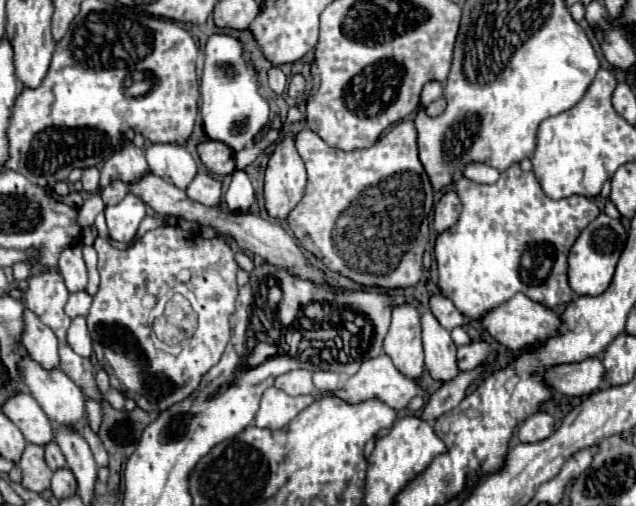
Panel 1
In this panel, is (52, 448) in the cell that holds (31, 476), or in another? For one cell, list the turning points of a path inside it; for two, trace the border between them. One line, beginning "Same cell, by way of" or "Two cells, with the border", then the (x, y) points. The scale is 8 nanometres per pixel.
Two cells, with the border (44, 446), (46, 463), (48, 464), (48, 467), (52, 469), (52, 471), (54, 471)

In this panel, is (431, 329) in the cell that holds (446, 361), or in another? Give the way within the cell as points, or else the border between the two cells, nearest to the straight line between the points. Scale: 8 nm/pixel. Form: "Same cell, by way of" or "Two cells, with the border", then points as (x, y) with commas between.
Same cell, by way of (443, 347)

